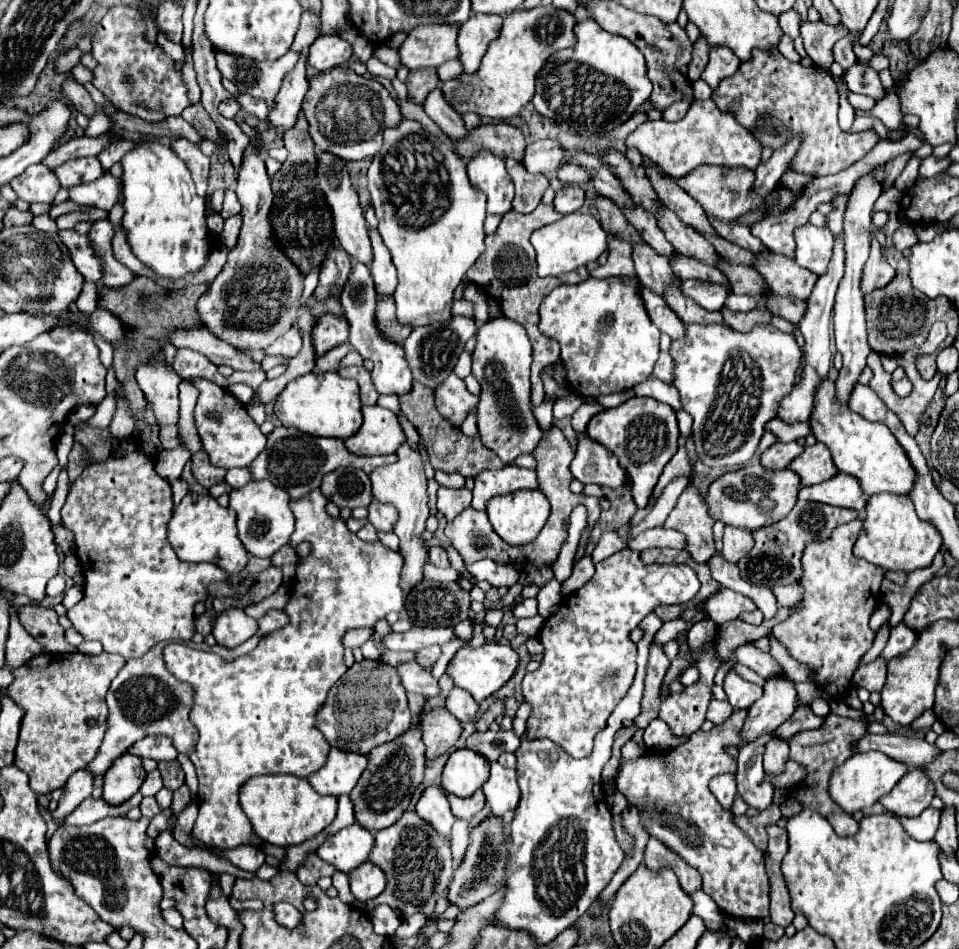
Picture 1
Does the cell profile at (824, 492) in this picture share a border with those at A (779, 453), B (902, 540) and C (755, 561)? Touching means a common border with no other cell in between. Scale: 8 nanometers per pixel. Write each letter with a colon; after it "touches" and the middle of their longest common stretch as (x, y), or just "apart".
A: apart
B: touches (864, 507)
C: touches (831, 505)

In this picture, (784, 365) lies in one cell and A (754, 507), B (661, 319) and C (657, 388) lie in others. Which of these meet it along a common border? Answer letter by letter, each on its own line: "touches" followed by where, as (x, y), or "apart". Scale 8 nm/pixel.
A: touches (738, 467)
B: touches (683, 336)
C: touches (679, 396)

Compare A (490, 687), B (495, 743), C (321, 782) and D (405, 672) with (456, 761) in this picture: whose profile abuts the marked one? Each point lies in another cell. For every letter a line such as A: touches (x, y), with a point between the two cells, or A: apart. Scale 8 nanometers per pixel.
A: apart
B: touches (478, 753)
C: apart
D: apart

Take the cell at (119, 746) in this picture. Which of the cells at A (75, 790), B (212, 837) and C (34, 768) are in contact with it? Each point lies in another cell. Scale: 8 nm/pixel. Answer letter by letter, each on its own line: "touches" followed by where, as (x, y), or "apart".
A: touches (89, 772)
B: touches (191, 696)
C: touches (106, 715)

